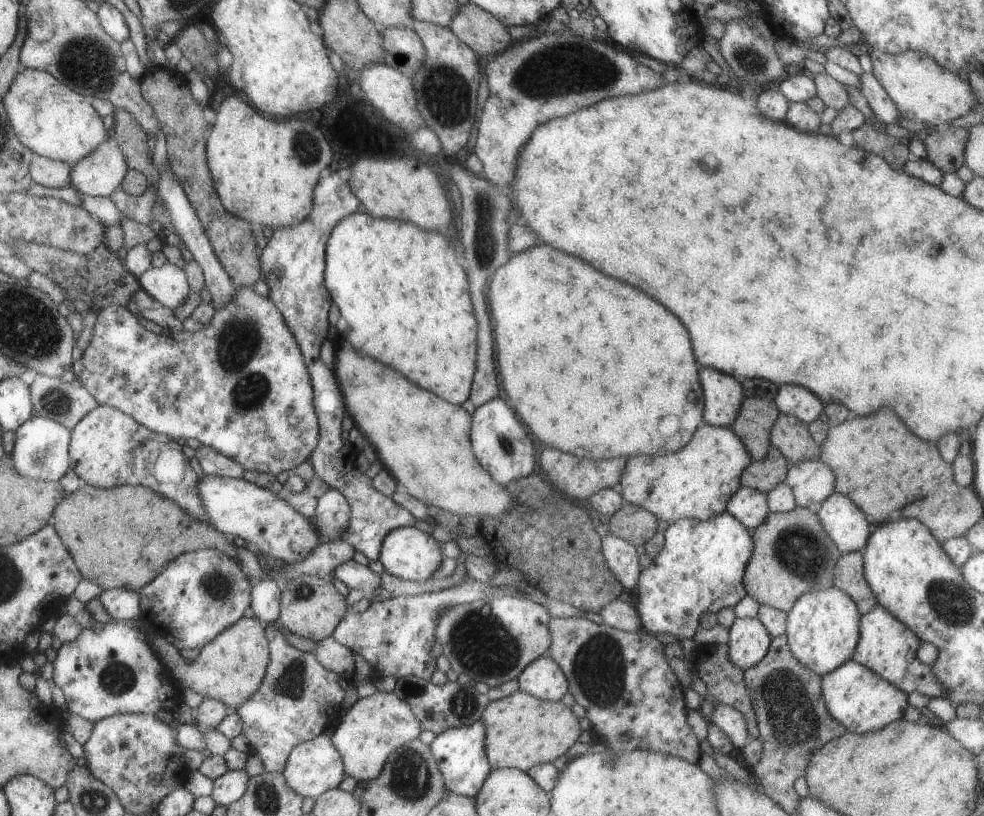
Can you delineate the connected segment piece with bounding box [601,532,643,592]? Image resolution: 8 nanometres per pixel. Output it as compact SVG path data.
M611 532L602 538L601 547L609 569L623 588L629 592L636 590L643 569L636 547Z

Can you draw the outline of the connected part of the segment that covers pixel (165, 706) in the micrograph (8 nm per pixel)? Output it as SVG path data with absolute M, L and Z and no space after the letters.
M112 620L109 623L96 623L92 628L82 629L76 640L70 644L64 643L57 650L51 684L56 684L62 689L70 712L93 723L124 713L152 713L155 715L160 710L165 710L176 714L183 701L178 686L179 682L162 664L145 634L139 630L137 620Z

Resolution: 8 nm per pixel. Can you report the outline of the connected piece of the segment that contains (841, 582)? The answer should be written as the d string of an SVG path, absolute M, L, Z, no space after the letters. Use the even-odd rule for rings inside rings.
M862 552L843 553L834 569L834 586L852 597L861 616L879 604L866 580L863 564Z

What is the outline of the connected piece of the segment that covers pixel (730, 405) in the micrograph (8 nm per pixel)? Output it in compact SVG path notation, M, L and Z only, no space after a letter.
M700 367L699 374L705 394L705 424L717 427L732 426L746 398L742 383L712 367Z

